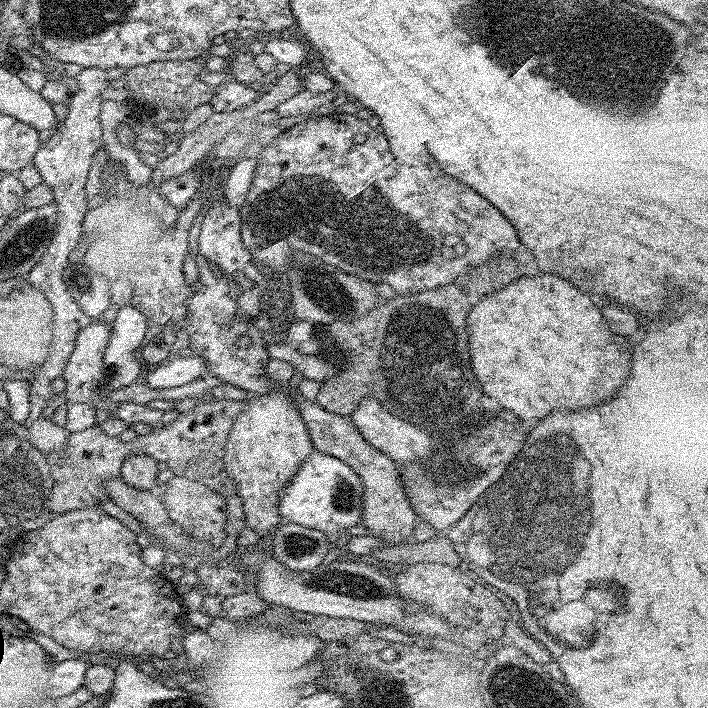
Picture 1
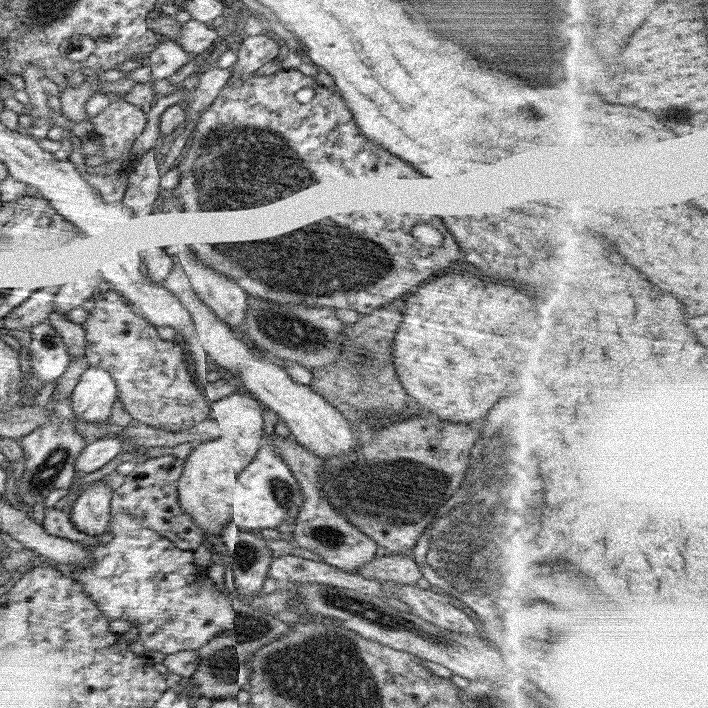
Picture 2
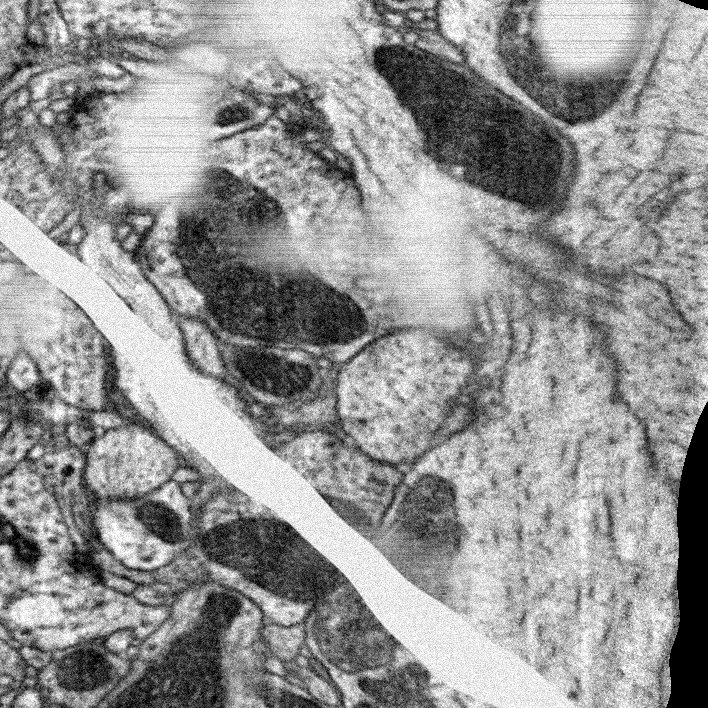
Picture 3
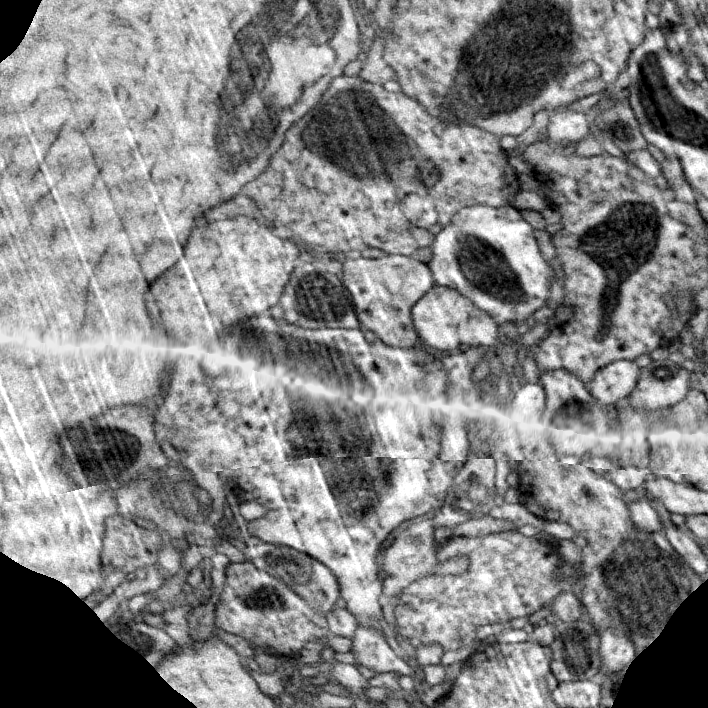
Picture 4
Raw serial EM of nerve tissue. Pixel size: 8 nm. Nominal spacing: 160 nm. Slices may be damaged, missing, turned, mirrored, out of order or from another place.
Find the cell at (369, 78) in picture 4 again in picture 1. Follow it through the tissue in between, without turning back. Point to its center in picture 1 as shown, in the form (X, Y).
(438, 551)

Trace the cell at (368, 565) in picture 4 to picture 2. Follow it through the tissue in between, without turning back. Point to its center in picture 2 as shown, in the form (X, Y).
(355, 247)

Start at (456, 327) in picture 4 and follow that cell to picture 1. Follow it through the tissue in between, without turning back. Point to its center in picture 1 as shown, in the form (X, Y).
(269, 442)

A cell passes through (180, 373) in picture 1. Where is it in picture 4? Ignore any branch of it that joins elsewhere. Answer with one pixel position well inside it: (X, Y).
(612, 382)

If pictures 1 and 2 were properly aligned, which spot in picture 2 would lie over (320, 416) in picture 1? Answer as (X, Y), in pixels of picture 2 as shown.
(265, 436)

